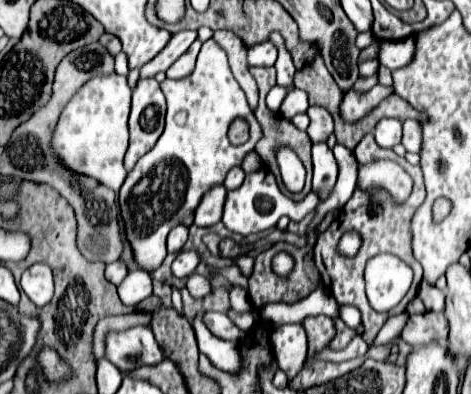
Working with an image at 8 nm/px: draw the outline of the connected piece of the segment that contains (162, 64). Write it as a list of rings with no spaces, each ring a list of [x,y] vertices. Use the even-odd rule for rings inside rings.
[[[191,30],[173,34],[171,42],[169,42],[151,62],[147,62],[147,64],[141,68],[141,76],[143,76],[143,78],[153,78],[157,72],[165,72],[165,70],[193,44],[193,40],[197,40],[197,34],[191,32]]]

